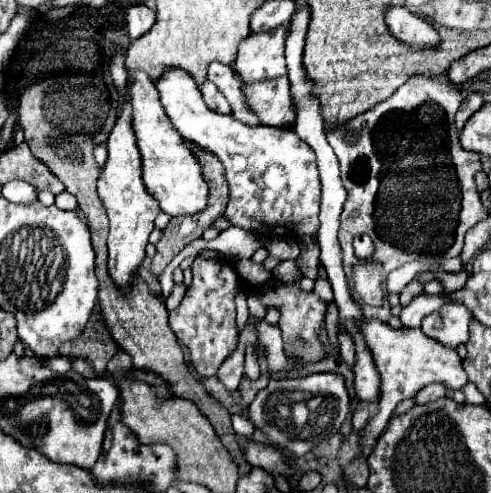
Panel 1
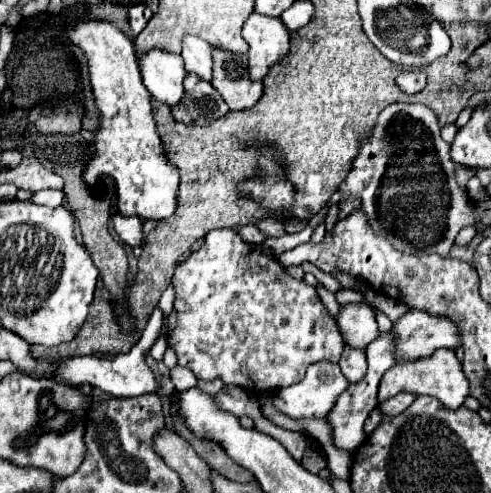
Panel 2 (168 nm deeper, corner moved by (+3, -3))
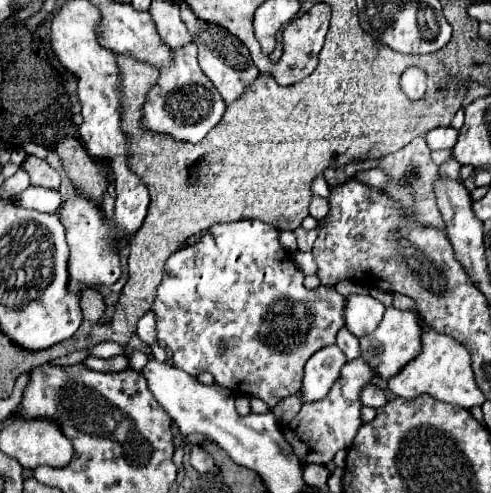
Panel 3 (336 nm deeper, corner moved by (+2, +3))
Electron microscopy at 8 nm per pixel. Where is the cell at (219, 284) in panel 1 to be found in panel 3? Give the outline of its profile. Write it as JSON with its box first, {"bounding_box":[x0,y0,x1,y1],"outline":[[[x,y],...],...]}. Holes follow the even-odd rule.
{"bounding_box":[152,220,344,408],"outline":[[[238,220],[238,222],[226,222],[226,224],[216,224],[212,226],[196,244],[180,248],[176,254],[172,254],[166,262],[166,274],[158,286],[158,296],[154,300],[152,310],[156,312],[156,326],[158,326],[158,340],[164,342],[170,350],[172,350],[172,362],[176,368],[198,376],[202,372],[210,372],[216,380],[218,386],[228,388],[232,392],[244,394],[244,396],[256,396],[260,400],[264,400],[270,408],[274,404],[278,404],[282,398],[292,396],[302,382],[302,370],[304,364],[308,362],[308,358],[318,352],[320,348],[332,346],[336,344],[336,332],[344,326],[344,318],[342,318],[342,308],[344,308],[344,296],[340,296],[334,288],[328,286],[320,286],[318,290],[308,290],[304,286],[304,274],[296,268],[292,256],[280,246],[278,242],[278,230],[272,228],[270,224],[264,224],[260,220]]]}

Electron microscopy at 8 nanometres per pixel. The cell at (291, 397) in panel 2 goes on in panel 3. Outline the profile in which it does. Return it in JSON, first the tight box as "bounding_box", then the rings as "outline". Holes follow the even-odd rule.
{"bounding_box":[296,346,346,404],"outline":[[[328,346],[316,352],[316,356],[308,360],[304,368],[302,386],[296,392],[302,404],[322,400],[330,392],[332,384],[340,378],[340,370],[344,364],[346,364],[346,356],[340,352],[338,346]]]}

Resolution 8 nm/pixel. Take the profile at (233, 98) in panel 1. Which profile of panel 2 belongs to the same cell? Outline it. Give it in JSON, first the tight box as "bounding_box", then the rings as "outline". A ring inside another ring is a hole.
{"bounding_box":[181,36,211,80],"outline":[[[185,36],[183,38],[183,50],[181,56],[185,60],[185,70],[195,72],[203,80],[211,80],[211,46],[195,36]]]}

